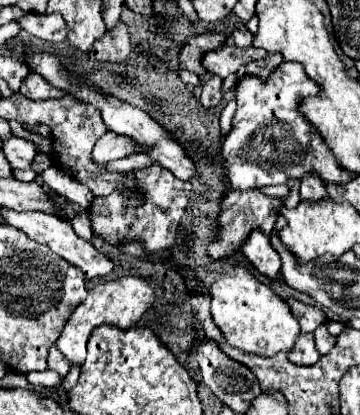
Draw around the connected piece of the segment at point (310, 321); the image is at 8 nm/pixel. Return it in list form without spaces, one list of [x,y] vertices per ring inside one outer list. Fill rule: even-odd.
[[[287,300],[289,306],[291,306],[291,312],[293,316],[299,320],[299,326],[301,326],[301,332],[315,332],[317,326],[325,324],[329,318],[327,314],[321,310],[321,308],[315,308],[315,306],[307,306],[307,304],[301,304],[297,300]]]

